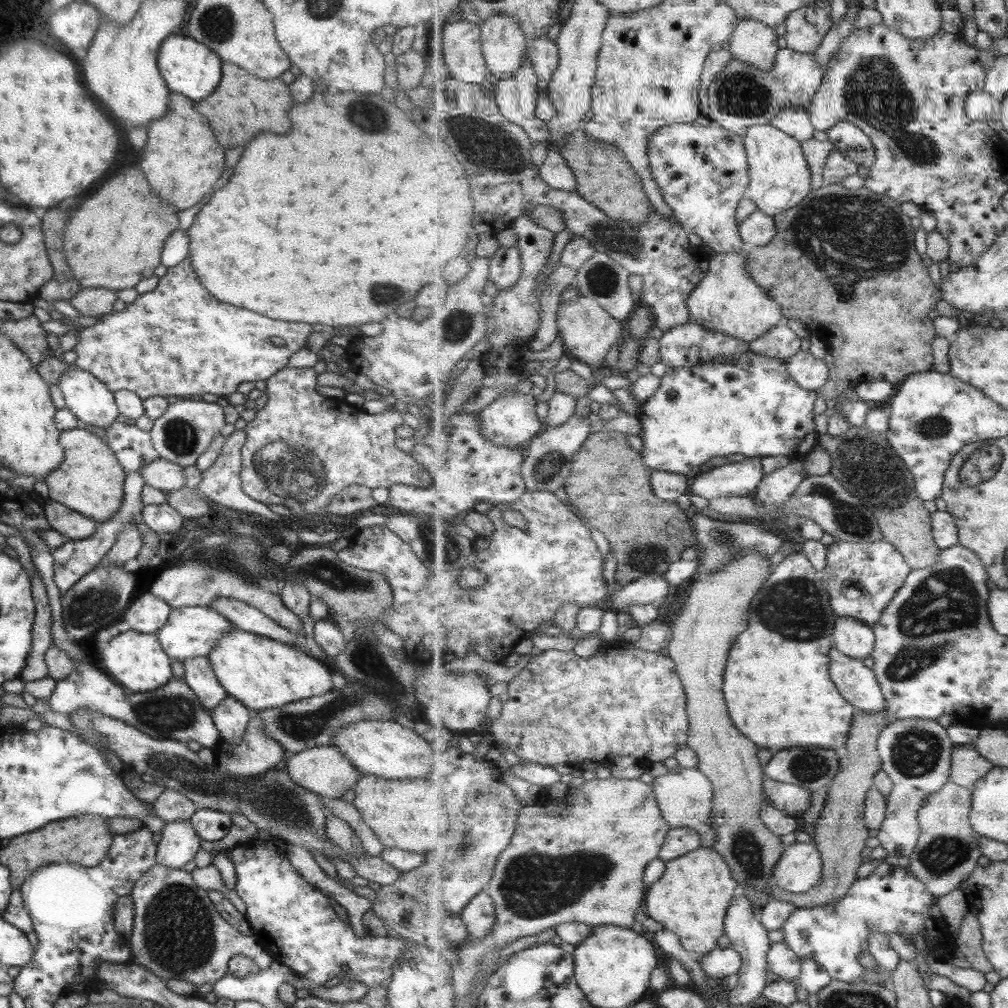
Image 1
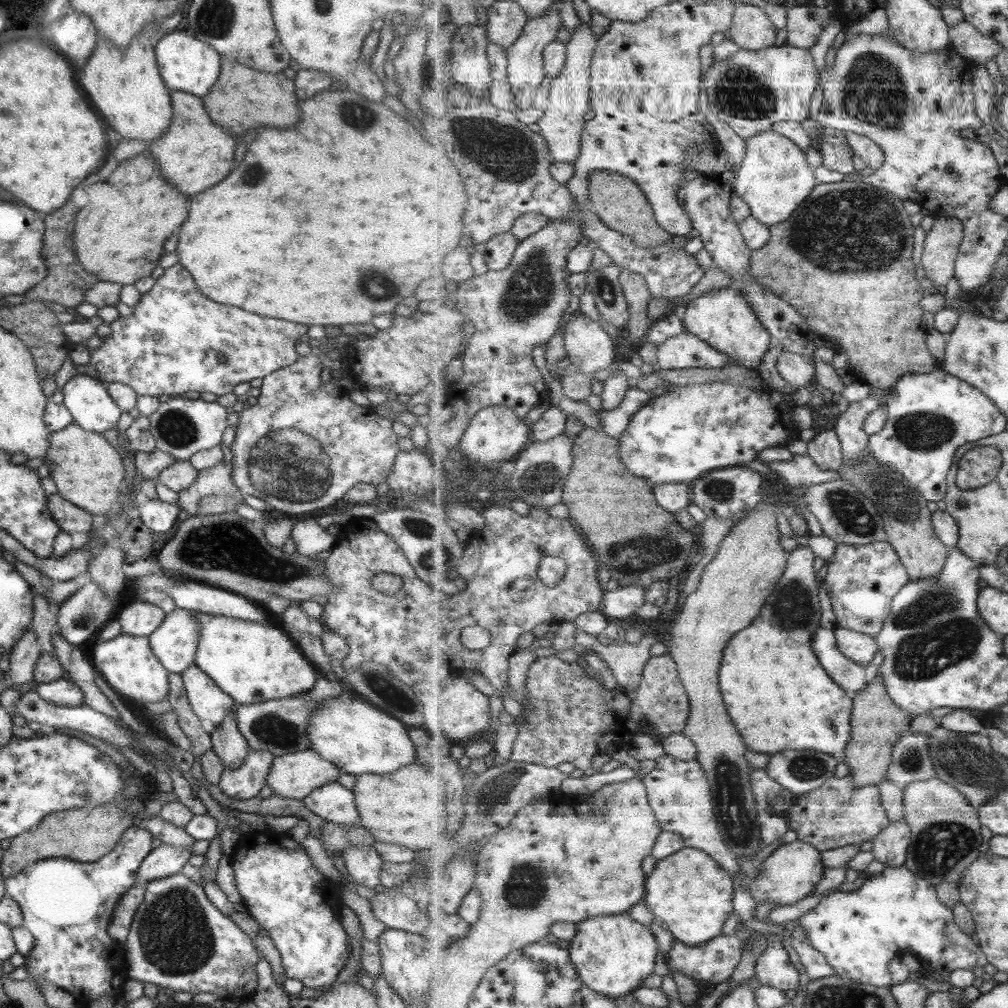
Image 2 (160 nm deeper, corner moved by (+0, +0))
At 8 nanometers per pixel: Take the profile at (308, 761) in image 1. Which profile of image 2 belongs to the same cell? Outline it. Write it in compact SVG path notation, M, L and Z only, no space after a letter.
M307 748L299 752L273 757L264 786L269 786L273 795L300 801L311 790L323 783L335 782L339 773L339 768L323 760L314 750Z

